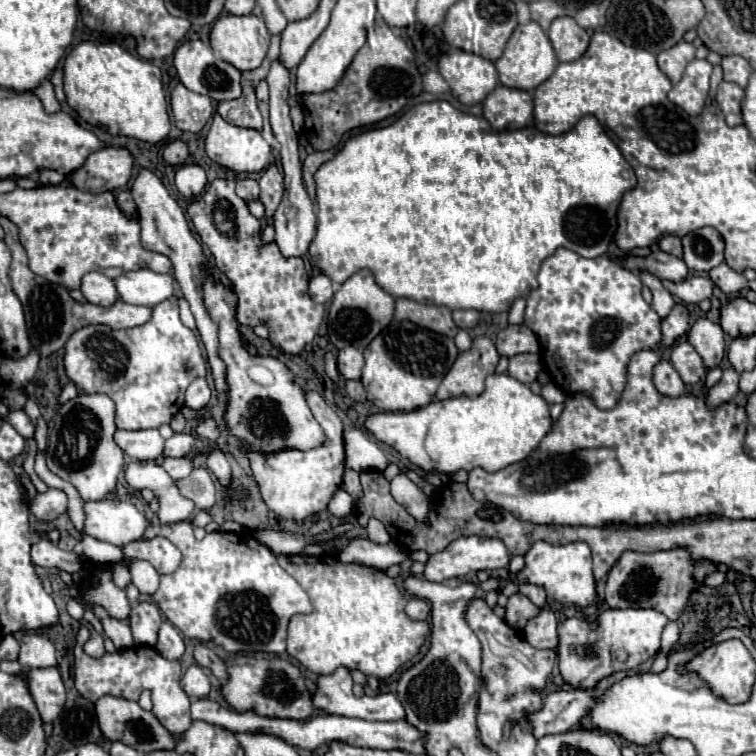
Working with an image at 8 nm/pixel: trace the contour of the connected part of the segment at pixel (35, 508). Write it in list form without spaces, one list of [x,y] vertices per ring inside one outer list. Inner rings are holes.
[[[50,488],[44,494],[38,494],[30,502],[30,512],[38,520],[54,520],[60,514],[64,514],[66,508],[68,508],[68,496],[64,490],[56,490],[56,488]]]

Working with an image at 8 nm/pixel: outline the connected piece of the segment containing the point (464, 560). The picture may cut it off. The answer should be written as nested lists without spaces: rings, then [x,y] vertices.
[[[468,536],[468,538],[452,540],[442,552],[432,554],[430,560],[426,562],[424,578],[430,580],[430,582],[444,582],[444,580],[448,580],[448,578],[462,578],[462,576],[468,576],[470,572],[506,568],[508,562],[510,562],[510,554],[508,554],[508,550],[506,550],[506,546],[504,546],[502,540]]]

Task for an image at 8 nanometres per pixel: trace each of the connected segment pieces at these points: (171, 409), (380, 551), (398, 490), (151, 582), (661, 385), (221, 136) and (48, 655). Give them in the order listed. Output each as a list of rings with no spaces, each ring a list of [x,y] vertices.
[[[172,296],[166,302],[154,306],[154,314],[150,322],[126,328],[112,330],[104,324],[90,324],[76,330],[66,342],[64,350],[64,368],[68,378],[78,386],[80,394],[108,394],[116,402],[116,422],[122,430],[144,430],[144,428],[160,428],[162,424],[170,424],[172,416],[178,414],[184,406],[184,392],[196,378],[206,378],[206,362],[202,358],[200,344],[190,328],[186,328],[178,316],[178,298]]]
[[[354,538],[350,540],[340,552],[336,552],[336,558],[344,564],[364,564],[378,570],[386,570],[392,564],[400,564],[406,558],[406,552],[400,550],[396,542],[388,542],[386,546],[372,544],[368,538]]]
[[[400,472],[400,474],[390,482],[390,490],[392,490],[392,496],[394,496],[394,500],[396,500],[398,504],[400,504],[400,500],[404,500],[402,504],[404,504],[404,508],[408,510],[408,514],[412,514],[412,516],[418,518],[418,520],[426,518],[428,506],[430,506],[428,496],[424,494],[424,490],[422,490],[416,482],[412,482],[412,480],[406,476],[406,472]]]
[[[144,560],[132,562],[130,564],[130,574],[132,574],[132,582],[140,590],[140,594],[152,596],[158,590],[160,576],[154,570],[154,566],[150,566],[150,562],[144,562]]]
[[[660,360],[660,364],[654,368],[654,386],[660,394],[664,394],[668,398],[678,398],[678,396],[686,394],[686,386],[684,386],[680,374],[666,360]]]
[[[214,114],[212,126],[208,130],[208,136],[206,136],[206,154],[216,164],[220,164],[220,166],[224,166],[224,168],[228,168],[232,172],[238,172],[238,174],[256,174],[256,172],[262,172],[270,164],[270,158],[272,158],[272,150],[270,150],[268,142],[262,138],[260,132],[228,124],[228,122],[222,120],[220,114]]]
[[[24,634],[20,640],[20,656],[18,662],[22,666],[30,666],[30,668],[48,668],[48,666],[56,666],[56,654],[54,654],[54,644],[42,636],[42,634]]]

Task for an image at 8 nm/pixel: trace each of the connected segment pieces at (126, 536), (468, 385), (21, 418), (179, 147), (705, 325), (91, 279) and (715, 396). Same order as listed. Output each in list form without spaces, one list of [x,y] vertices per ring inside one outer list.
[[[98,500],[86,502],[86,534],[110,542],[114,546],[126,546],[130,542],[144,540],[152,522],[136,510],[134,504],[122,500]]]
[[[478,336],[472,342],[472,348],[466,352],[460,352],[454,366],[444,376],[436,398],[448,400],[460,394],[470,394],[472,398],[480,396],[484,392],[484,380],[494,374],[496,364],[500,356],[496,352],[496,346],[490,338]]]
[[[10,410],[6,416],[4,416],[6,422],[10,422],[24,438],[30,438],[34,436],[34,426],[30,424],[28,416],[24,414],[24,410]]]
[[[174,140],[164,148],[164,160],[168,164],[182,164],[188,158],[188,144],[184,140]]]
[[[706,316],[698,318],[694,322],[694,326],[688,332],[688,342],[696,348],[696,352],[702,356],[704,366],[716,368],[722,362],[724,356],[724,348],[726,348],[726,340],[724,340],[724,330],[708,320]]]
[[[90,272],[82,278],[82,294],[88,298],[90,304],[98,306],[112,306],[116,300],[120,300],[116,282],[108,278],[102,272]]]
[[[728,368],[724,370],[724,376],[722,380],[708,390],[708,398],[706,398],[706,406],[708,408],[718,408],[722,406],[724,402],[730,402],[736,394],[738,394],[738,380],[740,380],[740,374],[734,370],[734,368]]]

